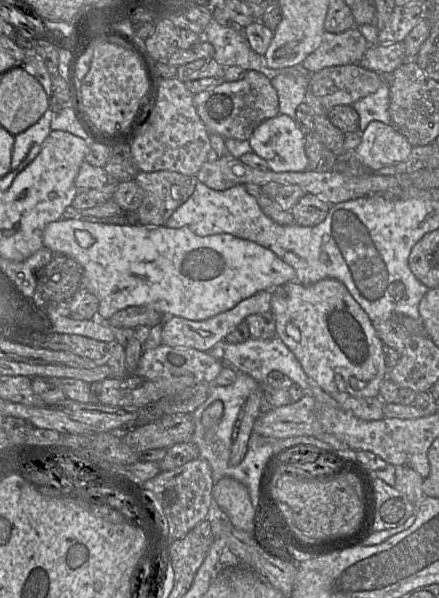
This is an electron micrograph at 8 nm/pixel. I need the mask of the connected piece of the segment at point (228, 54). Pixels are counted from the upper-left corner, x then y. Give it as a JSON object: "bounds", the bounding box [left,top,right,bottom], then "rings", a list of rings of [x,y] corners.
{"bounds":[203,18,311,79],"rings":[[[214,18],[205,27],[203,39],[207,40],[215,49],[214,59],[225,67],[239,66],[245,70],[263,73],[268,79],[280,74],[308,75],[311,74],[302,64],[291,67],[272,69],[268,67],[265,56],[253,51],[238,27],[225,27]]]}

